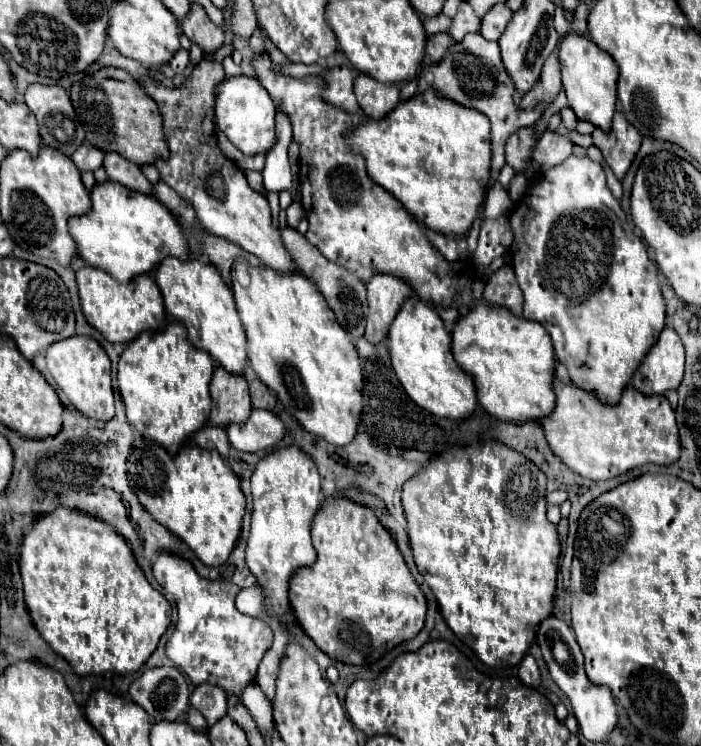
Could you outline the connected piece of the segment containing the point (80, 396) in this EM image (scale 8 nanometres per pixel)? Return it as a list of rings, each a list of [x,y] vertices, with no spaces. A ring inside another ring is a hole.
[[[70,336],[62,342],[50,344],[46,350],[46,364],[62,388],[66,398],[80,410],[84,416],[92,420],[108,422],[114,416],[114,390],[112,390],[112,376],[110,376],[110,358],[104,348],[92,336]]]

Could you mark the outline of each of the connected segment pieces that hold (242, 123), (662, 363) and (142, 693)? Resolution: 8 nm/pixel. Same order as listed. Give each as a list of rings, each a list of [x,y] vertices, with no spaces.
[[[232,76],[224,78],[216,86],[214,98],[214,122],[216,128],[226,134],[226,138],[244,154],[252,156],[258,152],[268,152],[274,144],[274,102],[266,88],[252,76]]]
[[[666,326],[632,376],[632,386],[642,394],[676,390],[684,374],[684,346],[678,332]]]
[[[148,668],[130,686],[130,698],[140,704],[150,720],[178,720],[188,710],[188,686],[176,668]]]

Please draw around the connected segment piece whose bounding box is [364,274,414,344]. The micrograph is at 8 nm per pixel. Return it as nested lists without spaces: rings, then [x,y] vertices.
[[[378,274],[368,280],[368,326],[366,338],[370,344],[376,344],[386,338],[388,326],[394,320],[400,304],[406,296],[414,294],[414,288],[394,274]]]

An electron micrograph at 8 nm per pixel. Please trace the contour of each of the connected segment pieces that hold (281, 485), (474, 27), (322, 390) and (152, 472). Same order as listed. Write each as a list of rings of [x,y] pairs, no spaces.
[[[288,446],[266,454],[250,478],[252,482],[252,524],[246,544],[246,564],[264,588],[270,610],[288,622],[286,614],[292,616],[288,602],[288,578],[300,566],[316,560],[316,550],[310,542],[310,524],[314,512],[320,508],[322,488],[314,460],[298,446]]]
[[[460,2],[456,16],[452,18],[452,24],[448,28],[448,34],[454,40],[462,40],[468,32],[478,32],[480,28],[480,20],[478,16],[472,12],[472,8],[466,2]]]
[[[238,260],[232,268],[232,292],[236,298],[238,314],[244,324],[248,340],[248,360],[256,376],[280,398],[280,402],[292,412],[292,416],[312,434],[322,436],[334,446],[352,442],[362,412],[362,368],[358,352],[346,330],[336,322],[334,312],[322,294],[302,272],[294,270],[290,276],[278,276],[266,266],[250,266],[246,260]]]
[[[144,440],[144,446],[132,448],[126,468],[128,468],[130,488],[134,490],[140,504],[152,514],[156,522],[160,522],[170,532],[174,532],[178,538],[182,538],[206,566],[220,566],[228,560],[230,552],[236,546],[238,534],[240,534],[246,500],[240,490],[238,476],[230,470],[230,466],[216,450],[186,446],[184,452],[176,452],[172,456],[164,446],[152,440]]]

